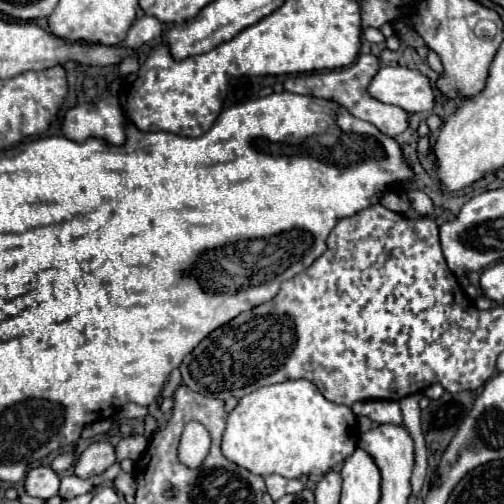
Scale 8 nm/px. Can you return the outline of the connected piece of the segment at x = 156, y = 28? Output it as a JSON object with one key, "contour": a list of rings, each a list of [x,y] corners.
{"contour":[[[141,16],[135,20],[131,26],[127,38],[119,46],[129,46],[129,48],[139,48],[145,42],[151,42],[161,36],[161,22],[153,16]]]}

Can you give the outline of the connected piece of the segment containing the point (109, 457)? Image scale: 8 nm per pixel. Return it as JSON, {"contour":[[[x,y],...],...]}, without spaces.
{"contour":[[[93,442],[77,460],[73,472],[79,478],[91,478],[103,474],[111,464],[115,464],[115,448],[111,442]]]}

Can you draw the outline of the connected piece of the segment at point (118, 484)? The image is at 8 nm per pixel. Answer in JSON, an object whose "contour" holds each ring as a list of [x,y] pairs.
{"contour":[[[119,474],[119,476],[115,478],[115,488],[117,488],[123,496],[135,494],[135,490],[137,490],[137,480],[135,480],[135,476],[129,476],[129,474]]]}

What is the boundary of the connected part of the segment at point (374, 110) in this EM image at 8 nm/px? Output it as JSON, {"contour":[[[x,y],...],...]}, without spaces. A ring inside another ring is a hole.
{"contour":[[[361,54],[353,66],[349,68],[341,68],[341,70],[331,70],[331,72],[315,72],[315,74],[299,74],[299,76],[291,76],[283,82],[285,90],[287,92],[293,92],[293,94],[307,94],[307,96],[315,96],[315,98],[325,98],[325,100],[333,100],[337,104],[341,104],[343,108],[347,108],[355,118],[361,118],[361,120],[367,120],[371,122],[373,126],[377,126],[385,136],[397,136],[401,132],[407,130],[407,120],[409,120],[409,114],[399,108],[399,106],[389,106],[389,104],[383,104],[379,100],[375,100],[371,94],[369,94],[369,84],[371,80],[375,78],[375,74],[379,72],[379,58],[373,56],[373,54]]]}

